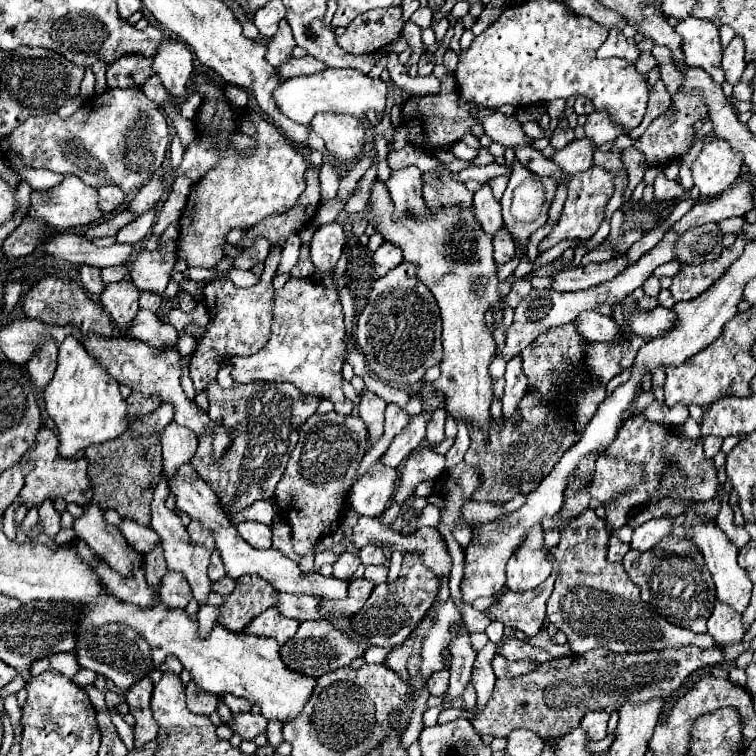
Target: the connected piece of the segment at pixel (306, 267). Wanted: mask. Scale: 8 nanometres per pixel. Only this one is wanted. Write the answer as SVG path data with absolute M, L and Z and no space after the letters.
M303 243L301 245L301 257L299 257L297 265L291 269L291 275L295 275L295 277L309 277L309 275L313 275L313 271L315 271L315 267L313 267L311 257L309 257L309 247Z

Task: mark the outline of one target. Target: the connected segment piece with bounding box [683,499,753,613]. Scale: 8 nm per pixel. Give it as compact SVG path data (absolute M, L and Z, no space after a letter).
M683 499L683 503L685 503L683 515L691 515L691 519L695 519L695 531L691 531L691 541L695 543L695 547L699 547L699 551L705 559L705 565L709 567L709 571L713 575L713 581L715 581L715 587L717 587L717 599L723 601L723 603L729 603L737 613L743 613L749 605L753 583L747 577L747 571L741 569L739 563L737 563L739 549L731 541L727 541L727 535L721 527L717 527L715 517L707 517L707 515L699 513L693 507L695 505L693 499Z

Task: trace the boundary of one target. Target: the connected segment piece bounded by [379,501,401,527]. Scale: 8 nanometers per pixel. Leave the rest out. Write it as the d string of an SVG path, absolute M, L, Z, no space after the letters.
M393 501L391 506L379 517L381 523L386 527L391 527L401 511L400 506Z

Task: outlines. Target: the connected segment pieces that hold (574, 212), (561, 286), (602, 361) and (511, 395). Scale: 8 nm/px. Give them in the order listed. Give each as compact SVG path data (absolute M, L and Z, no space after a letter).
M593 165L591 169L587 169L583 173L575 173L571 177L571 181L569 181L569 195L567 195L565 207L561 211L559 223L539 243L539 253L551 249L553 245L557 245L563 239L573 239L573 237L575 239L589 239L597 231L597 225L603 221L603 209L605 209L607 201L613 195L613 189L615 189L613 181L615 181L615 175L611 171L607 171L607 169L603 169L603 167L597 167L597 165Z
M617 255L605 263L589 263L585 267L569 267L555 275L555 291L581 291L593 285L599 285L607 279L613 279L617 273L627 269L627 255Z
M617 305L613 319L625 331L625 337L619 339L619 343L587 343L585 345L589 371L593 371L595 377L599 377L603 383L609 383L611 377L631 367L639 347L647 343L647 339L637 337L629 327L623 325L621 305Z
M513 357L507 363L507 371L505 371L505 395L501 399L503 403L503 417L509 423L515 423L515 415L519 409L519 401L523 399L527 391L527 379L521 371L521 359Z

